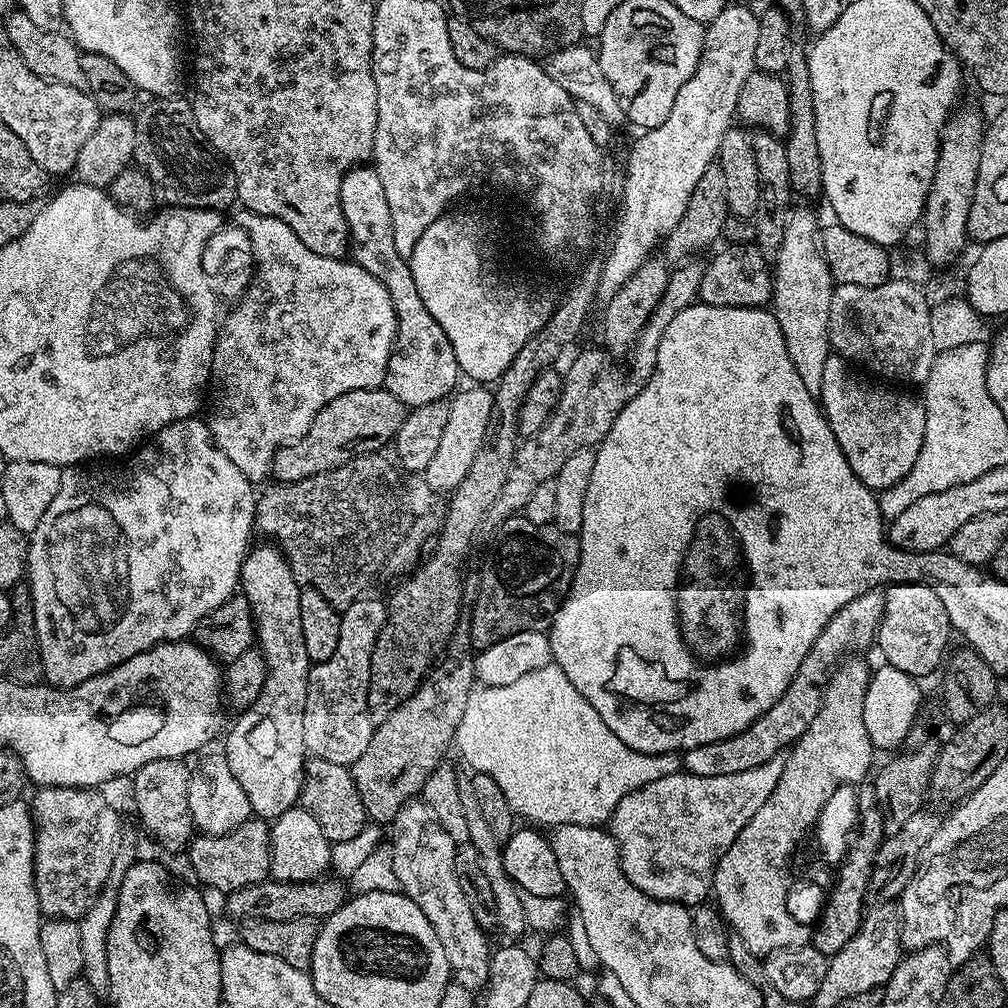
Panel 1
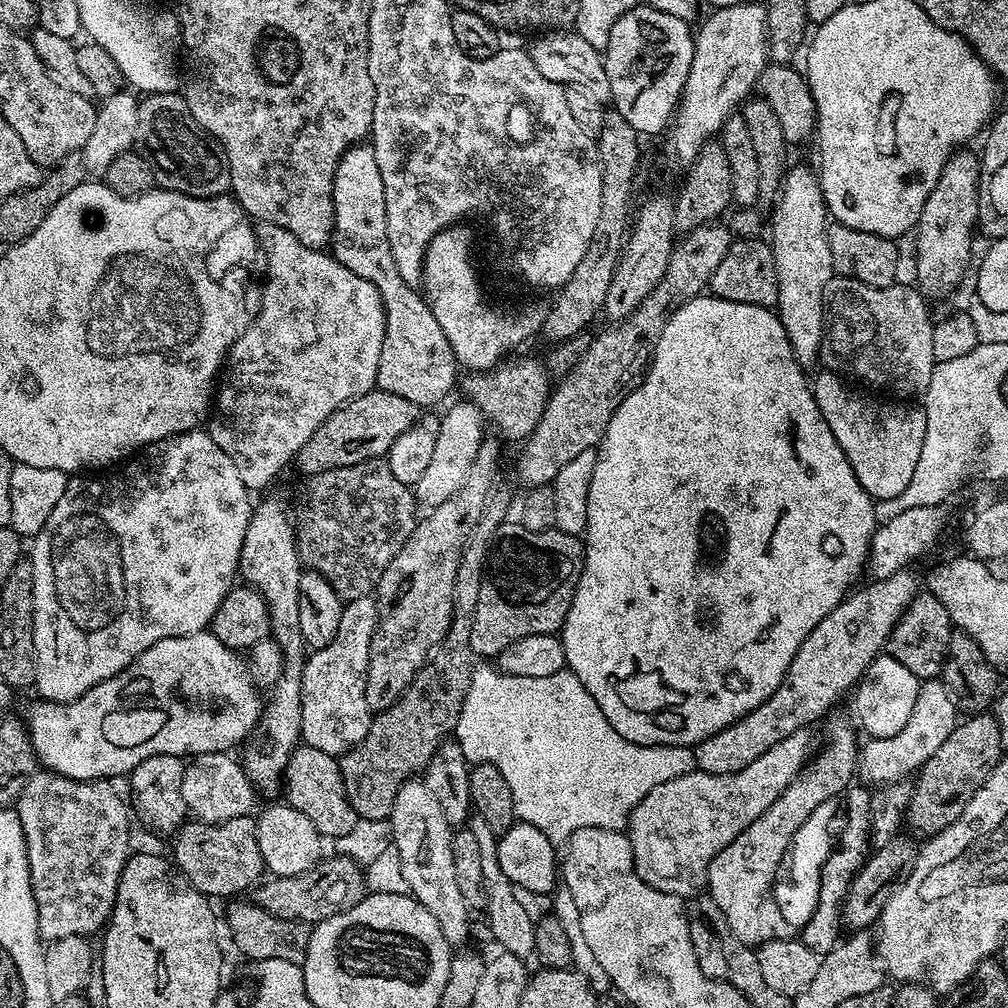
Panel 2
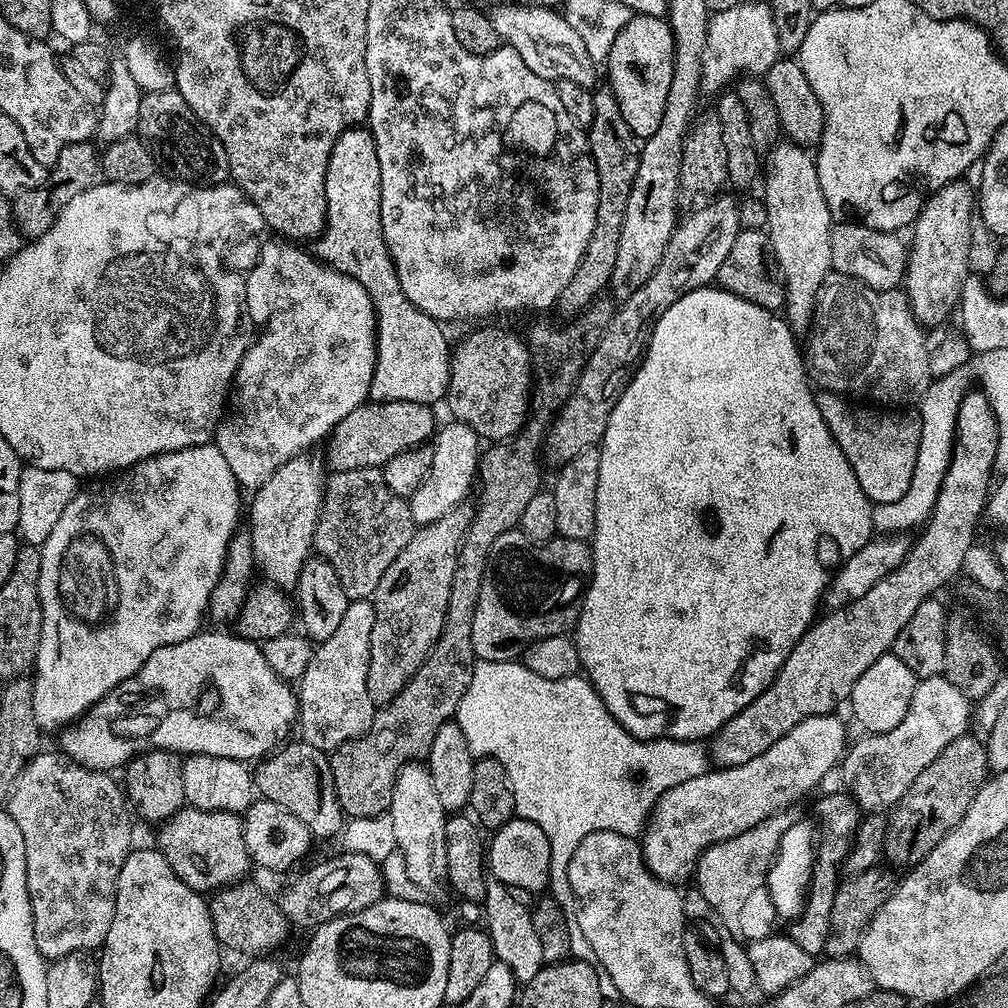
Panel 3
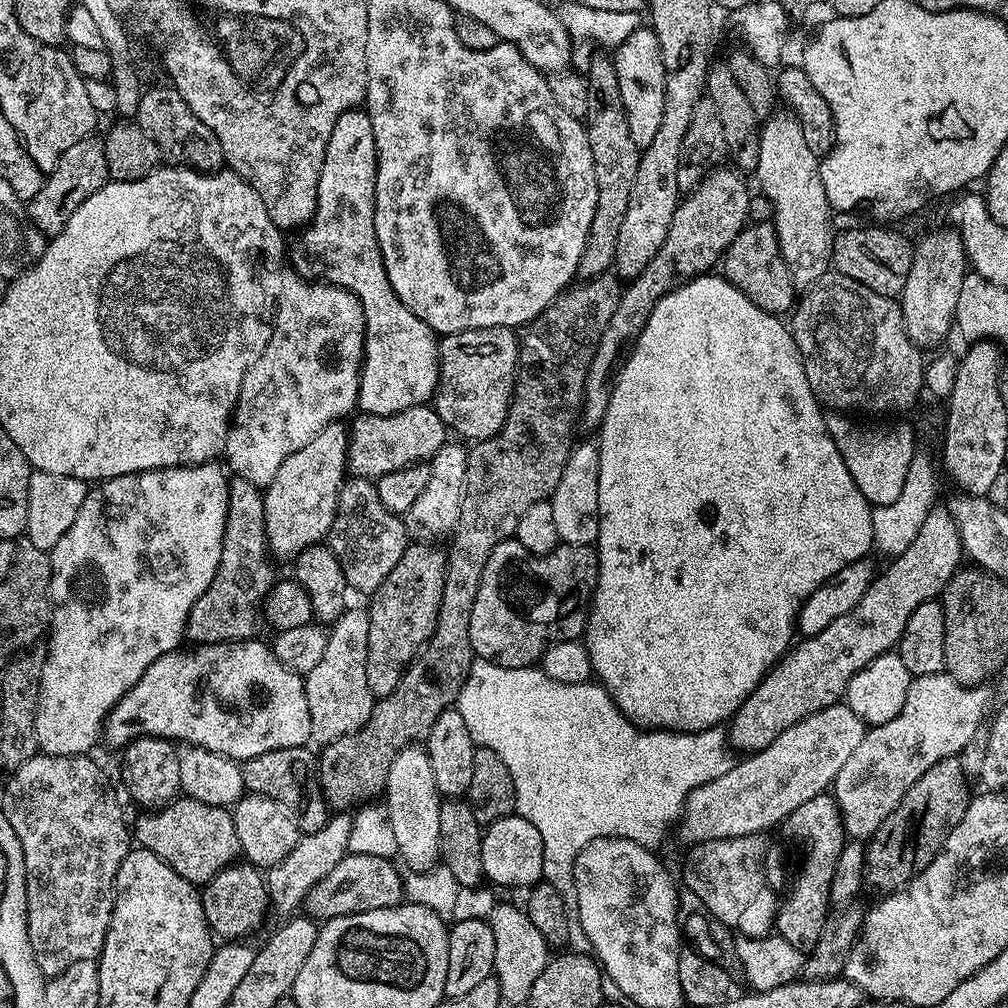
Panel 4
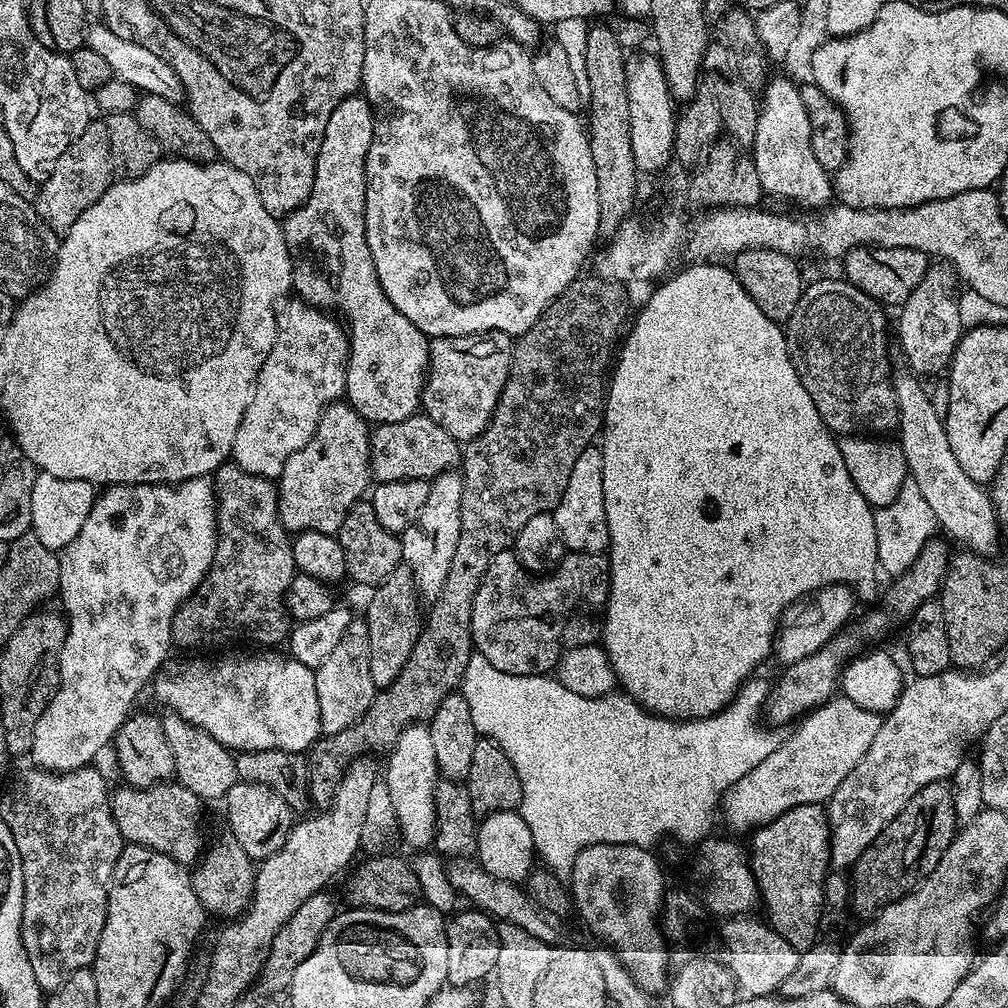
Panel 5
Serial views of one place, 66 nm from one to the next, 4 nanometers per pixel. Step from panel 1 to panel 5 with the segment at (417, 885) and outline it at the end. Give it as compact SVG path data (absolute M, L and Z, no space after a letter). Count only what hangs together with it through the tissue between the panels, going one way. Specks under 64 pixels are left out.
M427 723L411 724L387 753L388 765L383 765L382 779L389 787L394 804L398 834L412 848L424 848L433 843L436 834L436 807L434 790L438 783L434 745Z

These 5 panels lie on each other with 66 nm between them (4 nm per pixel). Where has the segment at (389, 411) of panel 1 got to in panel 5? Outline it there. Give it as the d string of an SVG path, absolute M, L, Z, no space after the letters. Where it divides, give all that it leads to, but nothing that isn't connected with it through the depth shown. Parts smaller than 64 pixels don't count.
M417 414L402 422L377 424L370 432L370 476L376 484L395 480L427 480L455 469L462 460L461 445L438 422L430 417Z

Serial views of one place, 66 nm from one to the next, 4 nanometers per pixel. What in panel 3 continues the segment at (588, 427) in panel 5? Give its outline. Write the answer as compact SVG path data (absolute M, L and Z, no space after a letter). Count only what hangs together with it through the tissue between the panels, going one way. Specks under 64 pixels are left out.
M604 299L593 300L579 318L564 322L568 324L536 324L529 330L528 336L526 335L528 353L532 356L532 394L530 397L532 417L524 421L523 428L511 440L496 442L483 449L478 465L480 501L475 501L472 521L468 527L468 533L464 535L464 541L454 566L454 578L450 582L450 606L446 606L444 632L436 640L436 645L430 650L430 654L422 662L420 669L412 675L410 682L402 686L400 693L389 704L377 707L376 717L372 719L369 728L356 740L346 742L330 753L330 770L334 774L334 790L338 794L345 817L358 819L385 815L388 807L392 805L394 782L398 774L406 765L423 761L427 757L430 746L434 746L434 734L438 734L439 728L455 717L458 702L462 702L462 694L466 694L466 686L470 686L472 666L476 660L472 649L474 610L478 610L478 590L482 590L482 578L486 570L490 546L494 546L494 538L513 531L519 525L522 510L526 510L530 498L534 498L534 494L541 491L540 460L542 464L546 420L540 416L545 416L545 418L555 416L560 407L568 401L568 395L574 390L576 379L588 360L588 353L594 350L594 346L598 346L604 327L612 321L613 301Z

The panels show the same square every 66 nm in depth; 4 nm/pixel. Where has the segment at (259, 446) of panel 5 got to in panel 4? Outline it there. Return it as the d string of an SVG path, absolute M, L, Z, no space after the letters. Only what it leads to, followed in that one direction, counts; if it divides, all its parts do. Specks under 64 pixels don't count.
M288 274L280 288L280 305L276 308L276 324L271 325L272 337L262 350L258 362L246 370L232 423L228 425L228 437L222 453L228 459L227 467L232 476L246 478L260 489L267 488L278 474L278 466L290 458L318 430L343 421L351 408L357 407L360 368L364 364L364 315L362 306L354 294L345 288L327 282L313 282L303 276Z

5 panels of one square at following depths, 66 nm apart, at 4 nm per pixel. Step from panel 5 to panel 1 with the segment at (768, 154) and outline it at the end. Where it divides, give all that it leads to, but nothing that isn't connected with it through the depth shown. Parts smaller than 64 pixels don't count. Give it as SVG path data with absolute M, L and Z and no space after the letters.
M793 207L788 213L782 246L774 253L774 275L770 311L782 330L788 360L794 362L796 376L802 378L804 391L819 393L822 366L830 354L830 298L834 281L828 264L820 252L818 223L808 208Z

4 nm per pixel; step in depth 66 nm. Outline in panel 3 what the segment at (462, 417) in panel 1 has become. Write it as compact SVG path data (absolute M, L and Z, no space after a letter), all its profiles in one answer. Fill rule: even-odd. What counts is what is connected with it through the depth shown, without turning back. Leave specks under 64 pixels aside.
M448 422L435 433L430 447L434 454L434 462L430 462L430 474L414 490L408 500L413 525L423 526L430 522L438 522L442 514L450 514L460 504L469 499L468 491L473 491L474 481L478 476L478 465L482 455L482 441L470 426L459 422ZM473 480L473 484L472 484Z

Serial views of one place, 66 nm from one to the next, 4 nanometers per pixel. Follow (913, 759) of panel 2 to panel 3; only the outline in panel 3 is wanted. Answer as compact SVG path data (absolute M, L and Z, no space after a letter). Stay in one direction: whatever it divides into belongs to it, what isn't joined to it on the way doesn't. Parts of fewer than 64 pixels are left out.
M943 674L923 677L916 685L914 698L910 698L910 710L906 710L906 718L902 718L902 722L898 722L894 730L861 735L861 740L857 744L855 741L845 751L842 761L843 787L856 801L861 813L880 814L896 805L906 794L906 790L910 790L914 778L918 778L918 774L922 774L922 770L926 770L926 766L930 766L930 762L934 762L934 758L938 758L938 754L942 754L942 750L946 750L946 746L950 746L954 738L969 731L972 715L973 705L962 694L962 690L954 686L954 682L950 682Z

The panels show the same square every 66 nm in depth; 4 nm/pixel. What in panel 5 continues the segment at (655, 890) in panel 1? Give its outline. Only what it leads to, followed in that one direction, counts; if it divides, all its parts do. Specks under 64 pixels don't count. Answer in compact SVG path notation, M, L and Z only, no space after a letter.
M842 694L827 700L819 708L812 709L791 729L793 732L789 736L783 737L782 743L771 754L762 758L762 762L758 762L758 766L754 766L754 770L750 770L750 774L738 778L738 782L734 782L734 786L725 790L718 804L722 816L724 812L725 822L734 831L746 831L745 833L747 833L749 830L769 824L771 820L786 814L786 810L790 810L794 806L824 804L831 800L834 790L838 790L838 786L842 786L842 778L846 778L846 774L850 774L850 770L854 770L854 766L858 766L858 762L862 762L862 754L866 754L866 750L870 750L870 742L874 742L874 734L878 734L881 719L881 713L862 710L862 706L850 702Z

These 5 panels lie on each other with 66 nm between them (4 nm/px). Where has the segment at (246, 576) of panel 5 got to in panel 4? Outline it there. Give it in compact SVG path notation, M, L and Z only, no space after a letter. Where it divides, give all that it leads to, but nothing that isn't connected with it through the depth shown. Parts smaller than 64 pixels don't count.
M232 476L228 482L228 513L218 574L214 574L214 582L206 586L206 594L190 610L187 639L196 646L253 639L262 625L264 602L278 576L271 563L263 491L254 482L246 482L246 478Z

